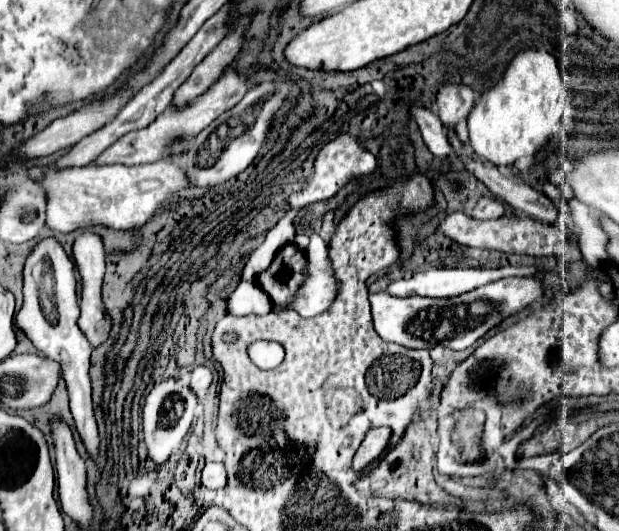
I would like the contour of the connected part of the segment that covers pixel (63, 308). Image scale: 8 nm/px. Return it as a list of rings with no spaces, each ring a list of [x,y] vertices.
[[[56,237],[42,239],[24,263],[24,303],[16,313],[16,327],[26,333],[26,337],[34,343],[38,351],[42,351],[48,359],[60,363],[62,377],[68,385],[70,393],[70,411],[74,415],[76,431],[84,439],[88,453],[96,459],[98,455],[98,427],[92,411],[92,387],[88,377],[90,353],[92,345],[78,327],[80,317],[80,301],[76,293],[76,265],[72,257],[64,251],[62,243]]]

